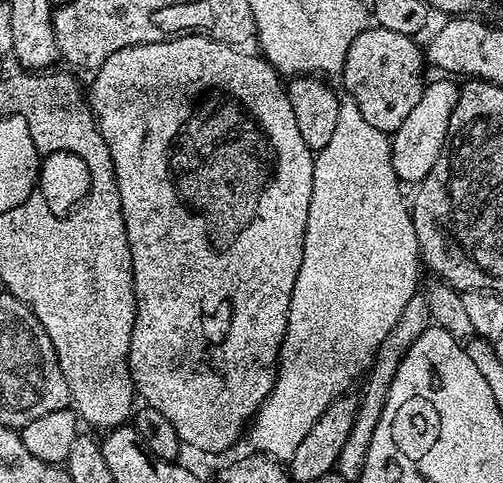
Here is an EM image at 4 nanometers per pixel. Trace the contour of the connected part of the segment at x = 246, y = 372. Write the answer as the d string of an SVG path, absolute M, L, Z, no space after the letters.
M184 35L181 39L167 39L161 43L150 45L134 45L130 49L118 49L118 53L106 57L103 65L91 76L92 91L90 87L90 106L93 115L96 116L96 124L110 149L110 157L114 161L114 173L118 185L118 197L122 201L122 217L126 221L126 237L130 245L130 261L132 262L132 280L134 281L134 293L136 294L136 320L134 321L134 333L130 337L130 353L128 364L135 390L145 404L158 413L165 415L170 420L170 425L178 433L181 444L193 447L196 451L209 451L216 455L219 451L228 451L236 443L240 434L245 434L246 428L251 424L255 414L264 403L264 398L272 391L276 384L278 374L278 360L280 347L284 343L284 334L288 332L288 310L294 293L294 281L302 269L302 257L304 256L304 238L306 237L306 225L308 224L308 206L312 200L312 164L314 152L308 148L306 141L302 141L302 133L298 133L298 125L294 122L294 109L290 109L290 97L282 82L281 76L275 67L268 64L267 59L259 54L248 55L247 50L238 47L228 47L225 43L219 43L213 39L207 39L201 35Z

